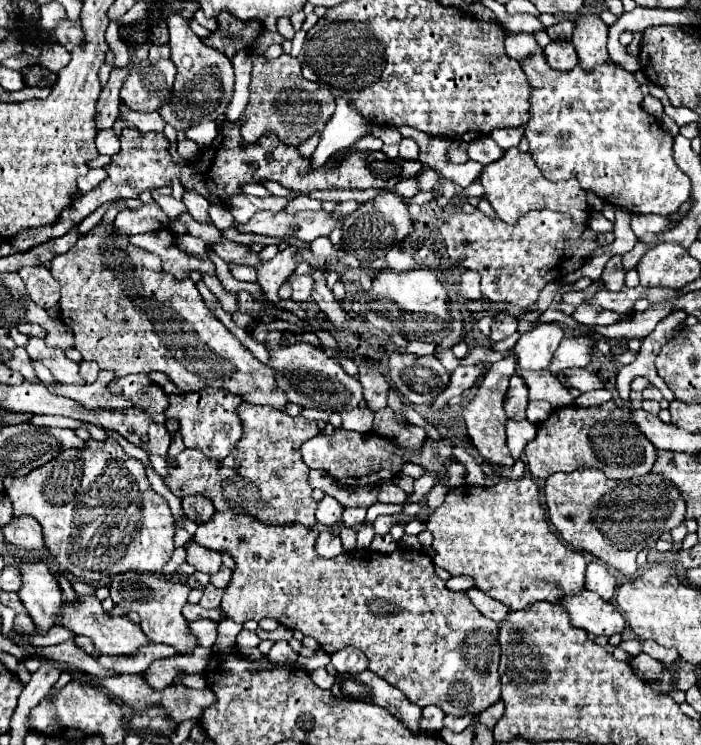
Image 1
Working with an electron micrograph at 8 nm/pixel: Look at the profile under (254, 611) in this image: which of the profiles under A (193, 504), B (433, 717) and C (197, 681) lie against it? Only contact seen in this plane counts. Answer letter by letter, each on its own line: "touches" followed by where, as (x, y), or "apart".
A: touches (208, 519)
B: touches (438, 706)
C: apart

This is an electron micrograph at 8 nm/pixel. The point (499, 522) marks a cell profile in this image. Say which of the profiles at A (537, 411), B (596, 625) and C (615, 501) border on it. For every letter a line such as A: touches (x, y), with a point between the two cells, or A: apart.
A: apart
B: touches (571, 596)
C: touches (553, 529)

